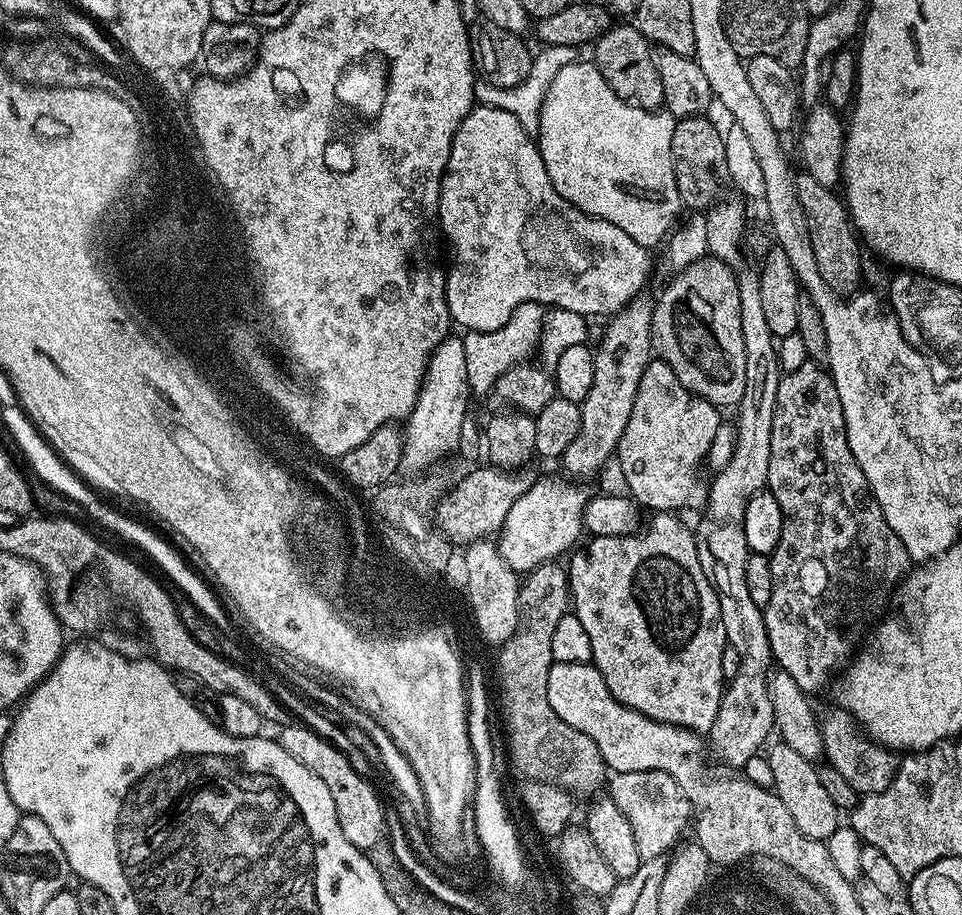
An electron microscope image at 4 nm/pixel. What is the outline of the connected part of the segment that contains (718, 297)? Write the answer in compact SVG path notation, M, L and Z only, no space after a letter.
M706 254L702 259L695 260L694 263L679 269L675 275L676 277L665 286L664 293L658 298L655 297L652 305L652 347L655 355L668 363L670 370L674 370L678 382L682 382L682 386L686 386L686 390L690 390L695 396L706 398L706 402L716 405L721 410L727 409L727 404L739 405L742 394L746 390L746 345L742 342L742 314L738 302L738 282L733 265L727 264L725 260L718 260L711 254Z

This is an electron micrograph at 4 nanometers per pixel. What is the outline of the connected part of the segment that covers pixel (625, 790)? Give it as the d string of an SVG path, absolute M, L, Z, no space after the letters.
M662 770L617 772L611 777L606 792L614 802L618 802L618 810L626 814L634 829L634 842L638 842L641 861L659 860L665 855L663 852L671 853L681 843L680 835L687 824L689 827L694 816L692 804L682 786L678 786L678 782L674 782L674 778Z

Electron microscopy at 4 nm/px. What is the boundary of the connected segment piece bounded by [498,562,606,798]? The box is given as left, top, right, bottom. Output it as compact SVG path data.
M560 562L539 564L519 581L519 586L517 629L498 653L500 708L504 711L504 728L508 731L508 752L512 755L512 764L521 772L521 777L552 783L576 798L595 797L606 784L602 754L598 746L594 746L594 741L582 734L582 730L574 730L574 726L562 722L562 718L554 714L550 698L546 698L546 678L550 678L550 666L554 662L550 641L558 621L570 608L565 565L560 565Z

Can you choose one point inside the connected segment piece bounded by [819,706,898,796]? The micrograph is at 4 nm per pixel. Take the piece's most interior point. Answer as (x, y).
(868, 767)

